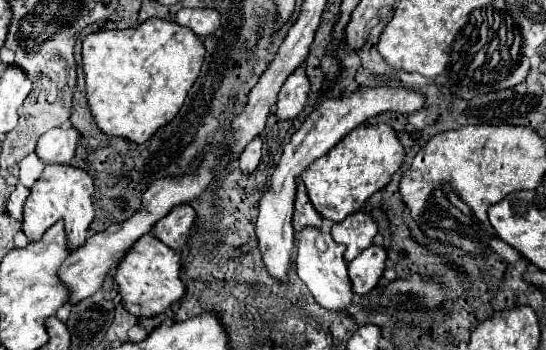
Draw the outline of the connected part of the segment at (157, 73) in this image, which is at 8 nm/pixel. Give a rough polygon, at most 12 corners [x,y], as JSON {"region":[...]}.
{"region":[[151,17],[87,35],[99,129],[147,141],[177,115],[205,45]]}

